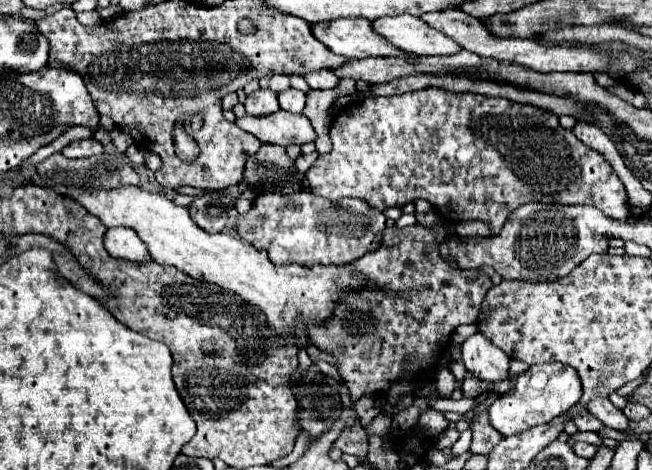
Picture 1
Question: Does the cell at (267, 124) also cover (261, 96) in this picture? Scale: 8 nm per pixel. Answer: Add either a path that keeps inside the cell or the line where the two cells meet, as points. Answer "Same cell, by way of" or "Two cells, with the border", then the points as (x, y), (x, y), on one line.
Two cells, with the border (247, 114), (255, 116), (271, 115), (272, 113), (279, 111), (281, 108)

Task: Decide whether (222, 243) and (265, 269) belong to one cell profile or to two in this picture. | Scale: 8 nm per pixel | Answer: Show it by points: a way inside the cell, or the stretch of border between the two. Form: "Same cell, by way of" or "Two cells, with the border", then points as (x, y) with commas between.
Same cell, by way of (242, 253)

